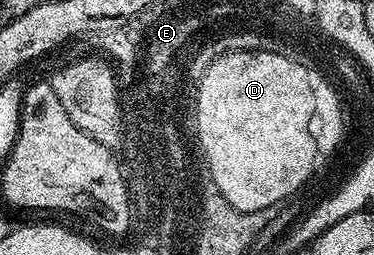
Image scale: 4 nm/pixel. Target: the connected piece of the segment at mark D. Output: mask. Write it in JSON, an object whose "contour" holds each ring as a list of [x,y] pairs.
{"contour":[[[223,52],[206,68],[206,84],[200,85],[200,103],[198,103],[198,147],[205,159],[206,167],[210,169],[212,179],[219,187],[220,194],[236,210],[241,212],[259,212],[265,208],[278,206],[281,200],[286,200],[314,172],[314,152],[316,143],[310,132],[313,118],[312,76],[306,73],[306,64],[294,59],[291,55],[280,53],[253,52]]]}

